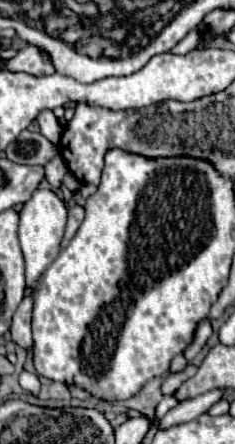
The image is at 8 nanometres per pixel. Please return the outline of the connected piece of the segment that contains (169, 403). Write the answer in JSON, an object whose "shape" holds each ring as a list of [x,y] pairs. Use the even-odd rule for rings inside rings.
{"shape":[[[163,395],[163,399],[156,408],[156,418],[161,419],[169,410],[177,406],[179,402],[174,395]]]}

